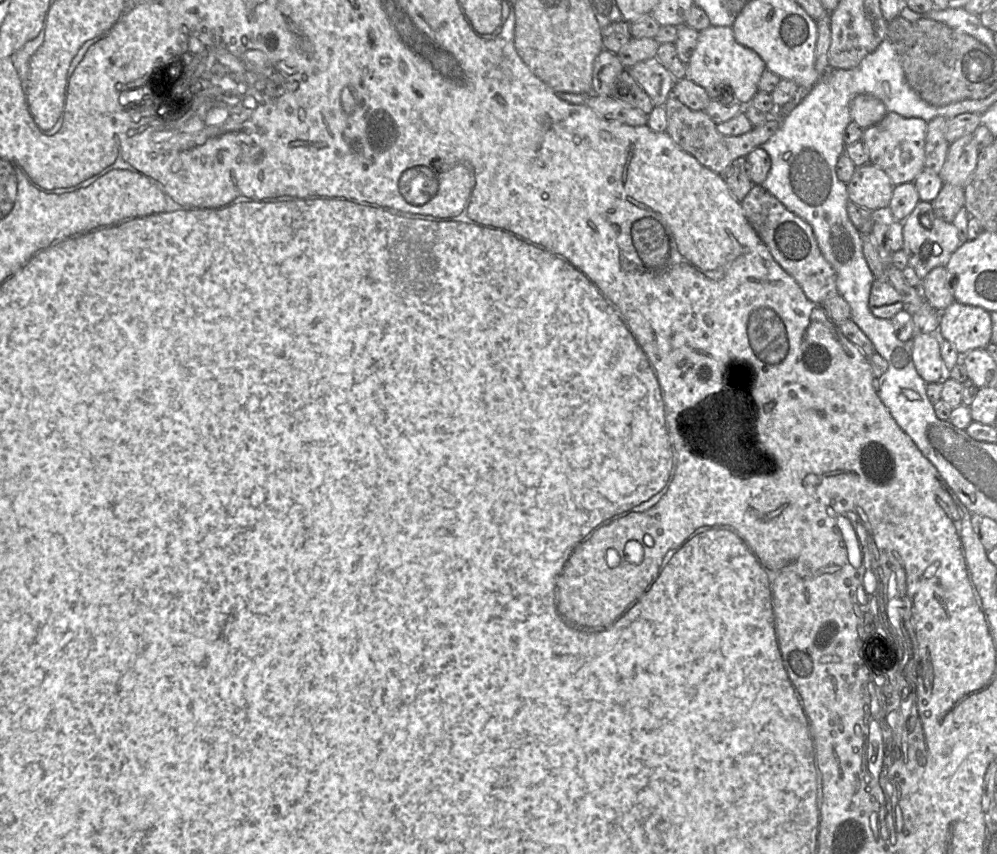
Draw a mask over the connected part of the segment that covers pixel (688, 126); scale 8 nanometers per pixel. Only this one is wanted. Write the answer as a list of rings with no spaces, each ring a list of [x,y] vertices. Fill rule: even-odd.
[[[672,93],[664,104],[667,116],[667,130],[674,143],[693,156],[702,166],[719,174],[735,159],[746,157],[760,147],[778,130],[782,118],[771,113],[764,125],[753,127],[749,132],[738,136],[725,136],[718,132],[716,124],[705,111],[694,111],[681,103]]]

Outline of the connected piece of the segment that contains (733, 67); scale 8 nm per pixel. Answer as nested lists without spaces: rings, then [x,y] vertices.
[[[713,25],[699,32],[696,47],[686,67],[687,78],[704,88],[711,100],[719,100],[721,92],[728,89],[728,93],[743,106],[751,105],[759,91],[761,75],[767,69],[753,49],[736,41],[732,27]]]

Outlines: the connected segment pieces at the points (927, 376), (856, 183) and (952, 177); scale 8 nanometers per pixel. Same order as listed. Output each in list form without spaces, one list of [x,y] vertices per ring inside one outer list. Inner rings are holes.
[[[938,334],[916,335],[911,340],[912,359],[919,376],[926,383],[940,382],[946,377],[940,354]]]
[[[866,163],[858,166],[847,183],[849,201],[874,211],[888,207],[894,184],[876,165]]]
[[[972,134],[962,136],[951,143],[945,163],[939,172],[943,182],[964,187],[976,168],[979,152]]]

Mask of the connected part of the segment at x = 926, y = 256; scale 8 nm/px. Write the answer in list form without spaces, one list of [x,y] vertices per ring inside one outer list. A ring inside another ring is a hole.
[[[919,201],[912,212],[902,222],[903,251],[911,266],[922,280],[937,266],[946,266],[953,252],[961,244],[956,227],[952,222],[938,218],[929,201]]]

